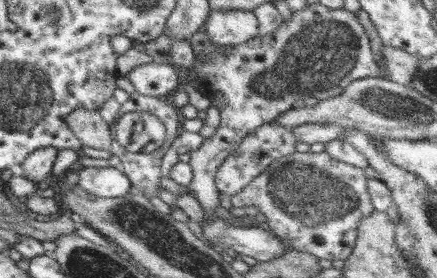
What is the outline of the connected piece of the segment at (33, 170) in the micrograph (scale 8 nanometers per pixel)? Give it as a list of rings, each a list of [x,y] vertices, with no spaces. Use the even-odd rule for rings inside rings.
[[[52,146],[38,148],[29,154],[17,172],[41,189],[49,183],[57,155],[58,150]]]

